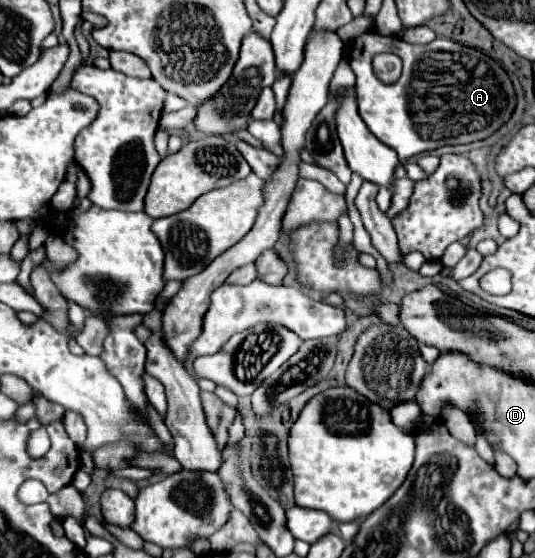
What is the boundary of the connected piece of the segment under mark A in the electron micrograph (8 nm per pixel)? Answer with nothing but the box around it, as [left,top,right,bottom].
[348,31,516,163]

